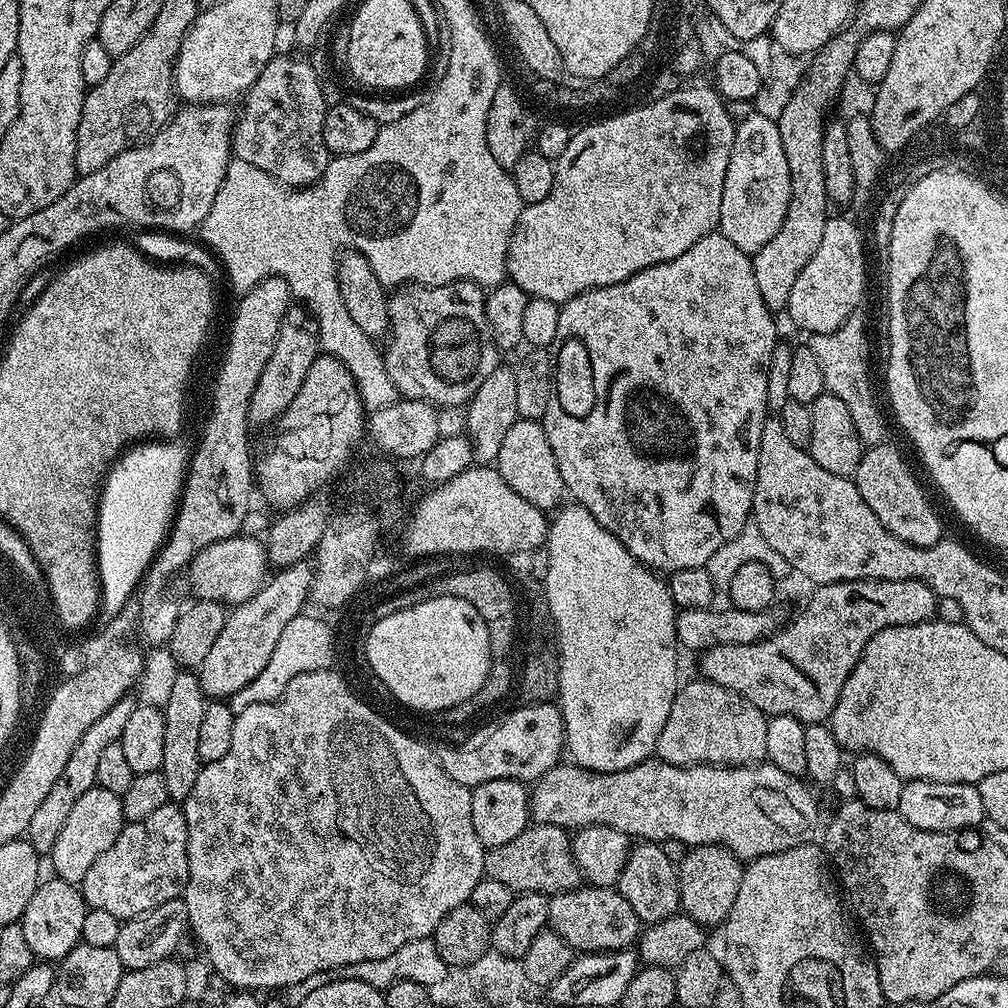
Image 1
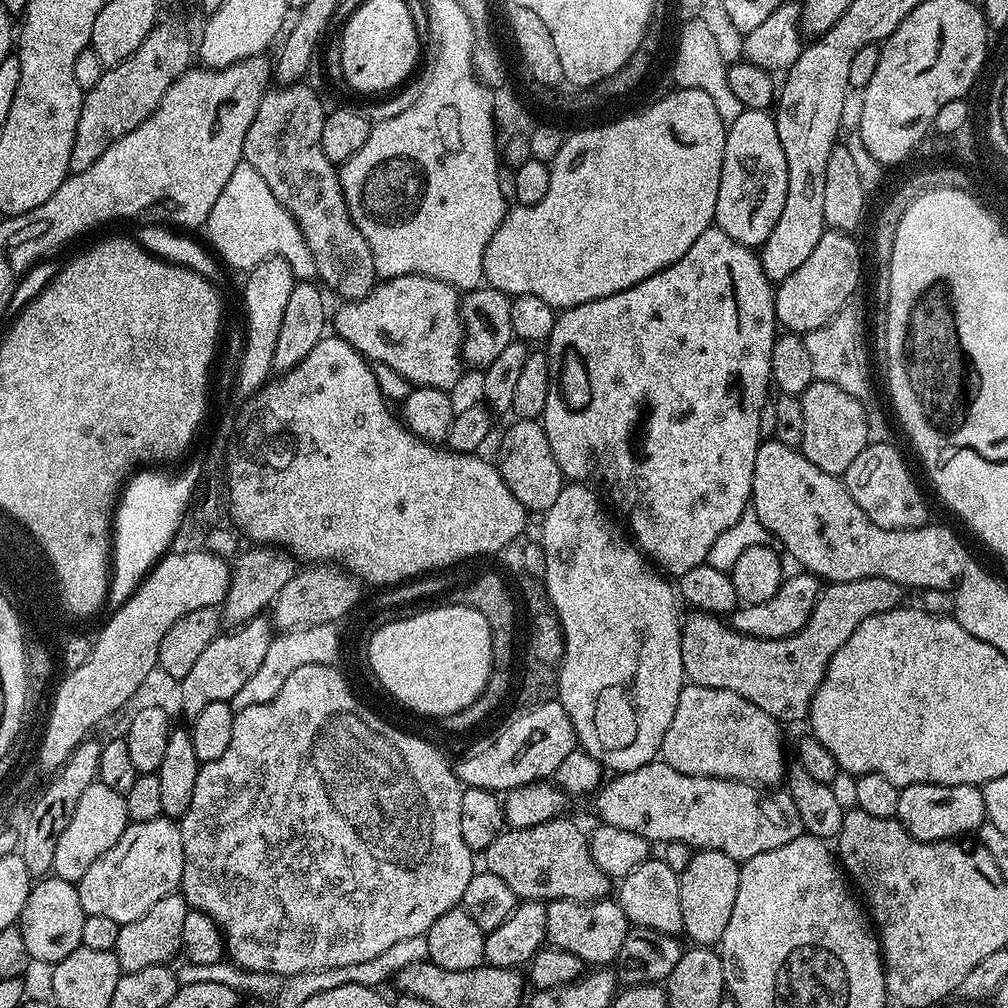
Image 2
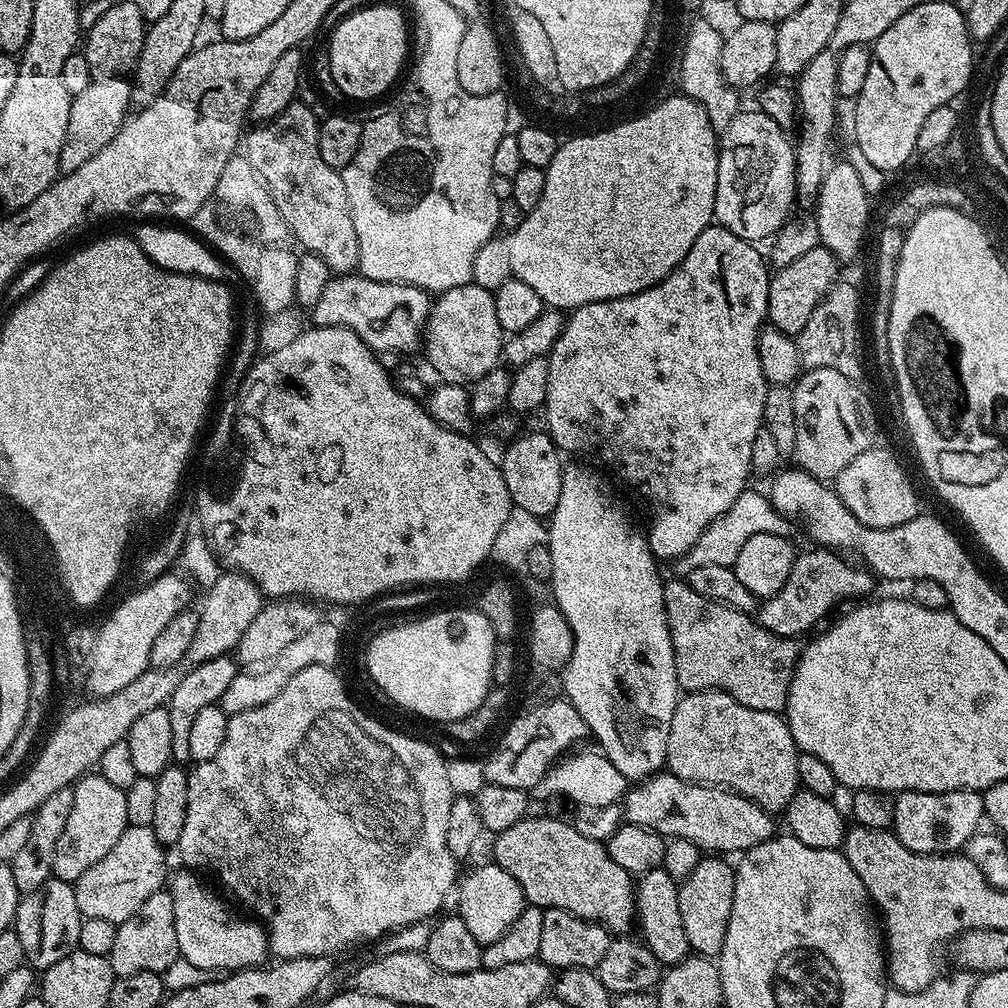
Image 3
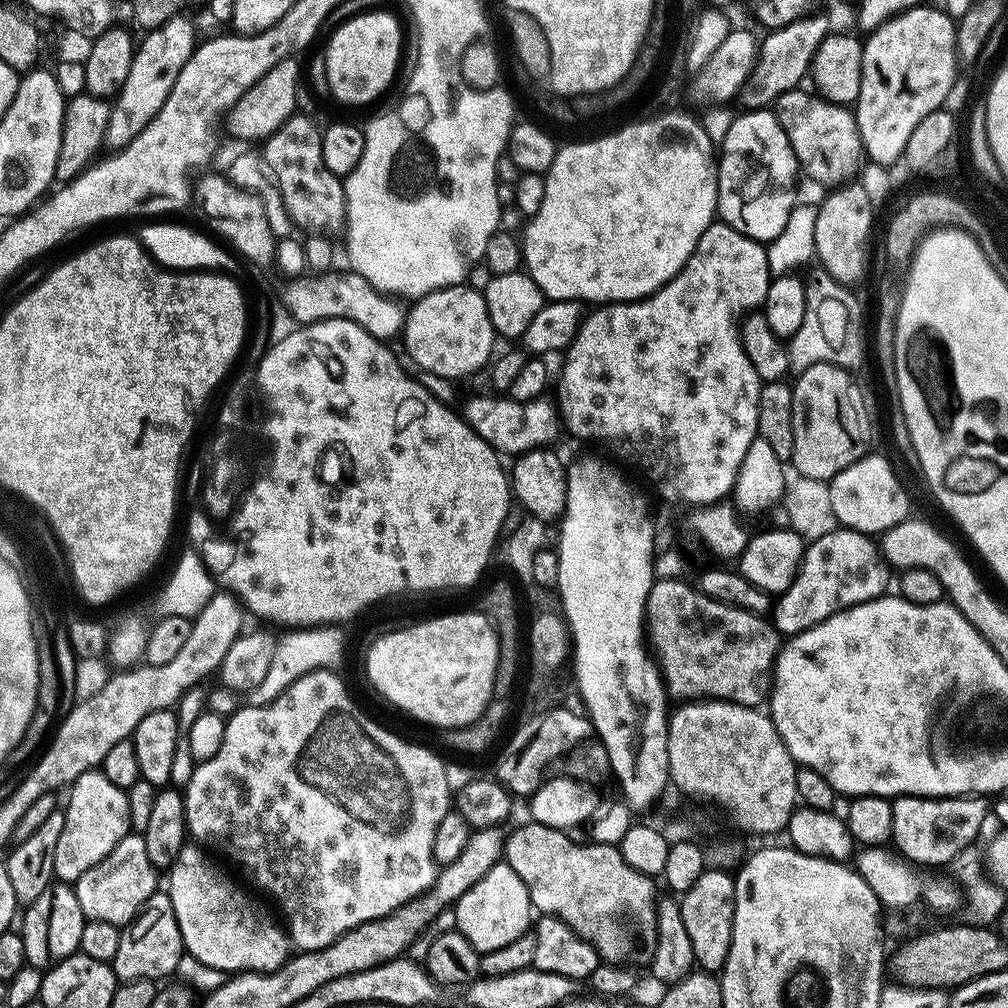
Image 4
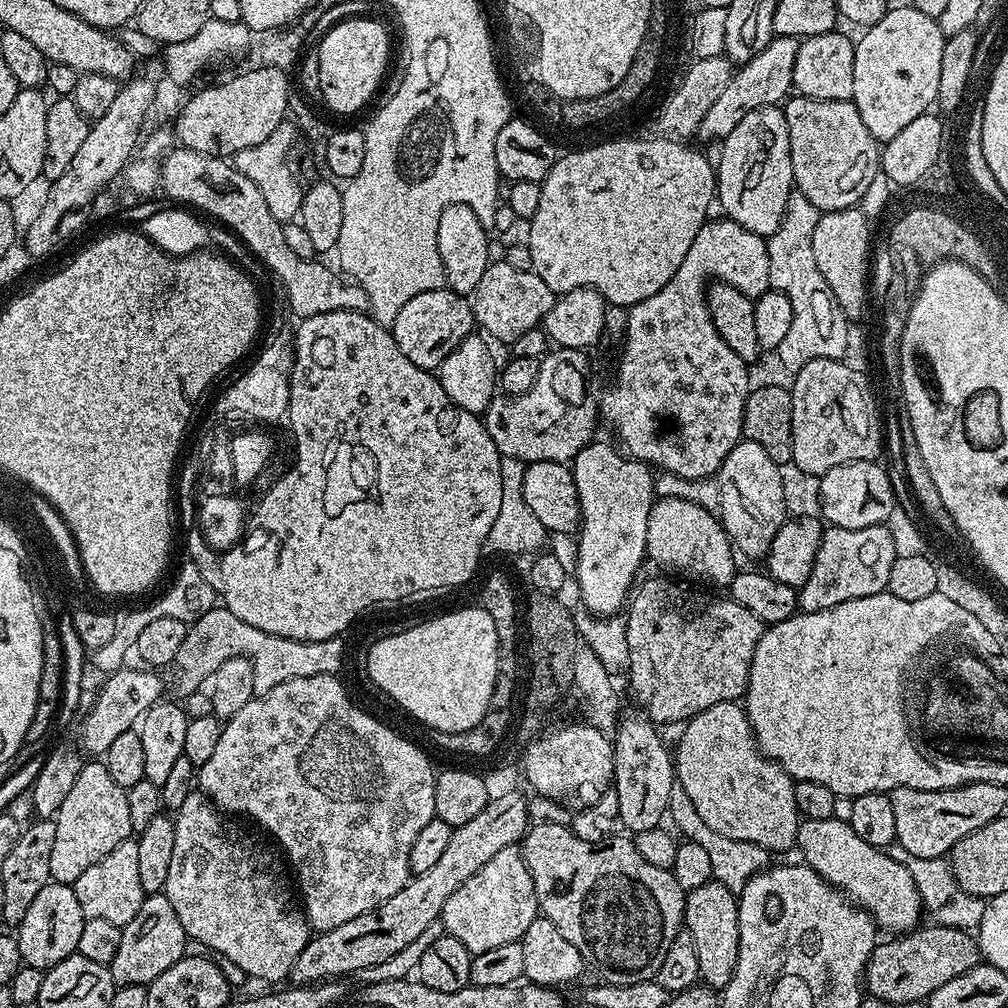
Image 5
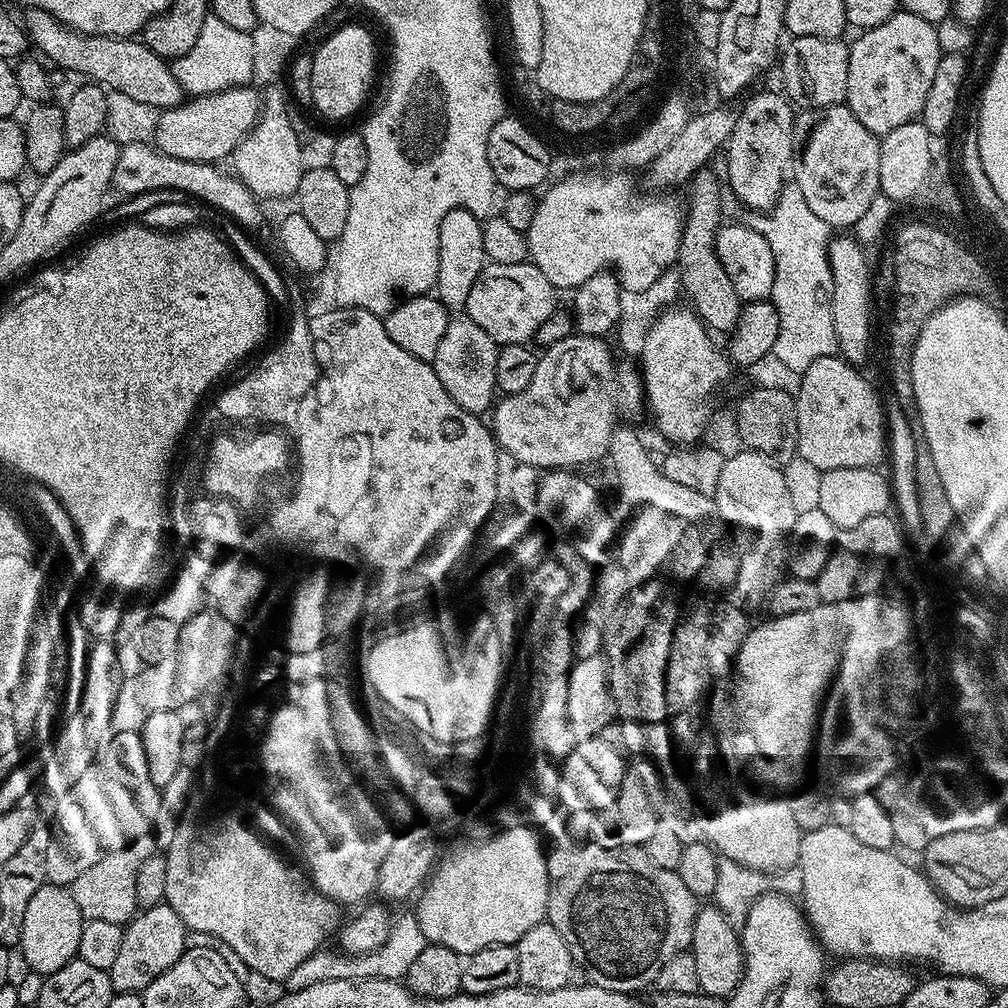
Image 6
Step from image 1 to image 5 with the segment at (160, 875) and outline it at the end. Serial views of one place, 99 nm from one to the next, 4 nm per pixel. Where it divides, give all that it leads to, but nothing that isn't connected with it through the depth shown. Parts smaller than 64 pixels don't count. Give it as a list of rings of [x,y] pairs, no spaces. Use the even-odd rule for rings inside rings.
[[[135,839],[123,840],[114,846],[114,850],[110,850],[110,854],[106,854],[106,858],[98,858],[94,866],[82,870],[82,878],[76,880],[74,887],[85,920],[106,918],[119,928],[129,924],[138,914],[146,895],[138,875],[138,846]]]

